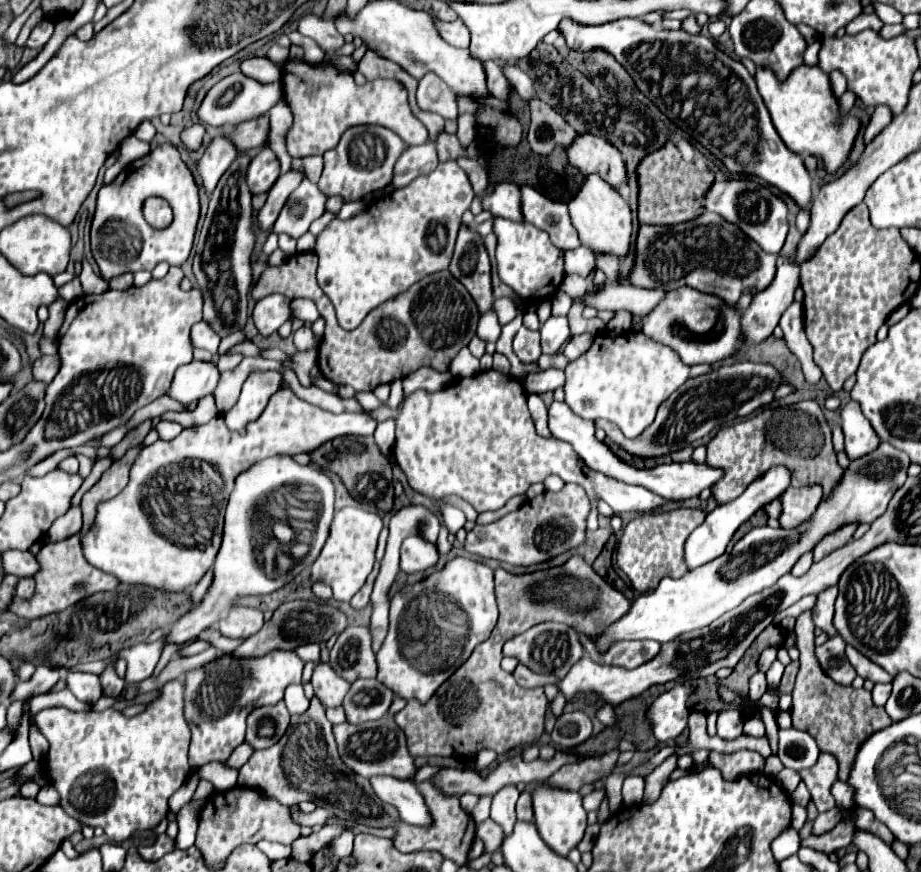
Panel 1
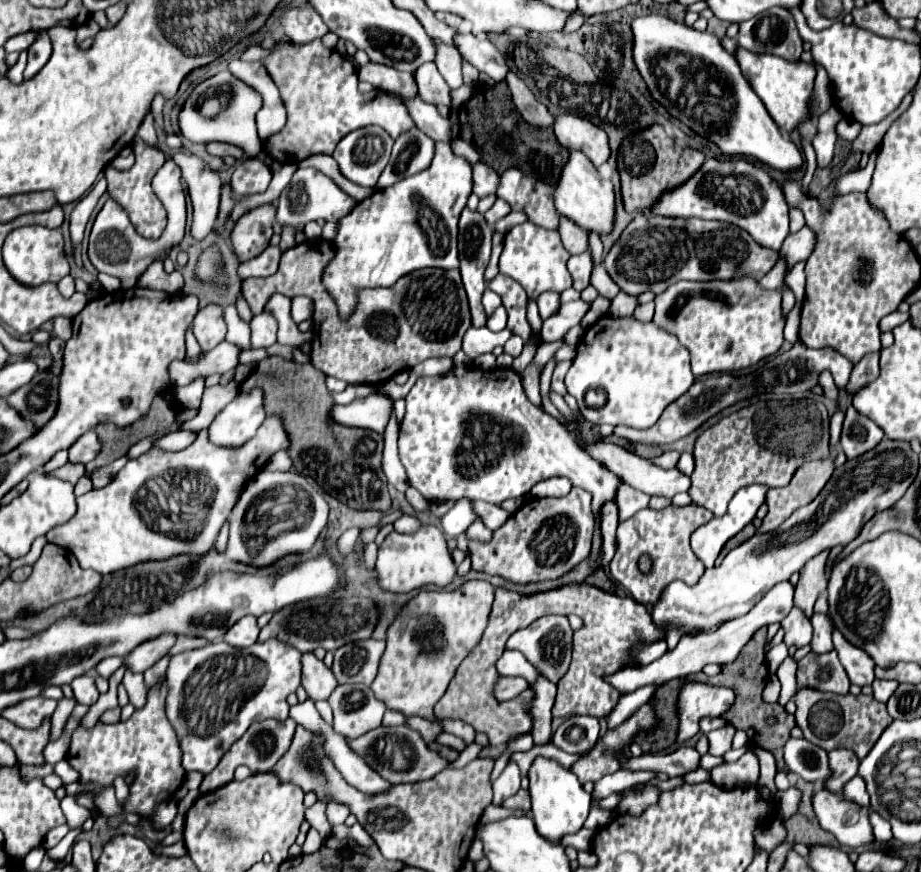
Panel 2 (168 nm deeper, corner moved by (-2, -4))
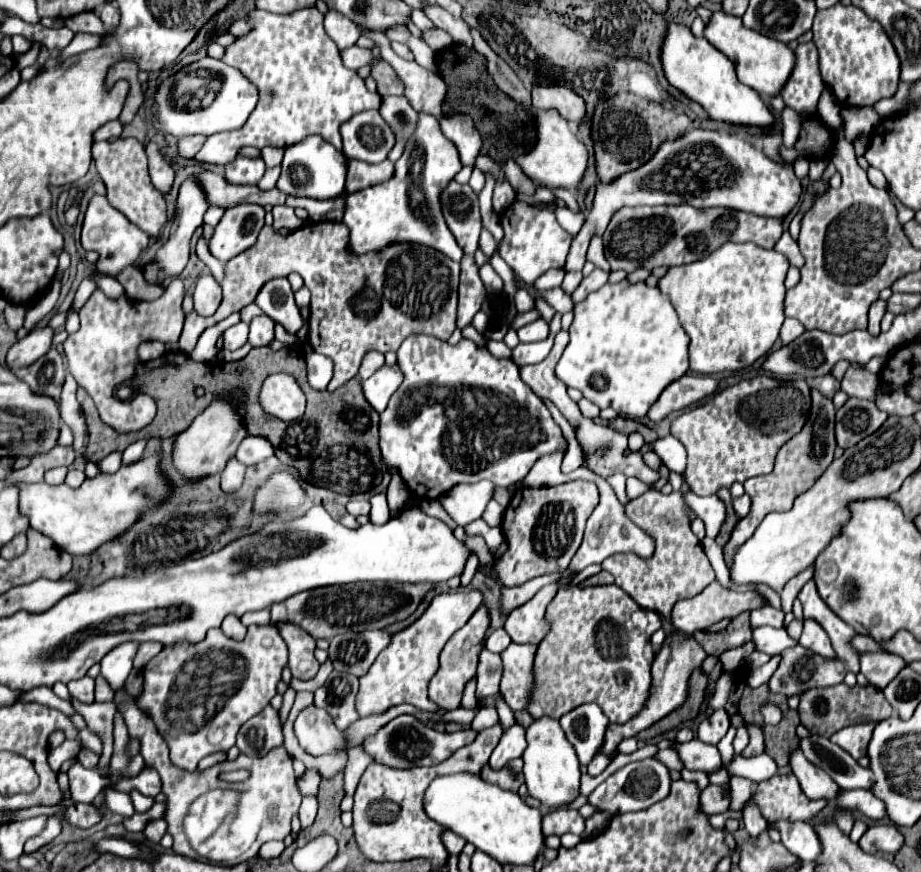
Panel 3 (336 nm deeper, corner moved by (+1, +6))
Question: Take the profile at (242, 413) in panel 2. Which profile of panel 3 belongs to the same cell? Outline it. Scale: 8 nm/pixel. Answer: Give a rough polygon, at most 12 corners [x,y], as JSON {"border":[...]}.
{"border":[[213,402],[173,442],[187,484],[221,472],[247,432]]}

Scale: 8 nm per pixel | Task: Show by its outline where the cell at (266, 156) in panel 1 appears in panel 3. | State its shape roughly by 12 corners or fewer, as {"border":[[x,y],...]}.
{"border":[[247,156],[225,166],[233,184],[257,184],[265,162]]}

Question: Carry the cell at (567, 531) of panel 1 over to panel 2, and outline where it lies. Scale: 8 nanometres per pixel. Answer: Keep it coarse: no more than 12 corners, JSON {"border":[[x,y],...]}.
{"border":[[590,494],[528,498],[488,542],[476,572],[558,578],[590,554]]}

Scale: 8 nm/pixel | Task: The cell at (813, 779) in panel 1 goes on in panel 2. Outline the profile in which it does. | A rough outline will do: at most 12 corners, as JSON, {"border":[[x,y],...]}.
{"border":[[846,748],[828,754],[828,792],[840,792],[856,776],[858,758]]}

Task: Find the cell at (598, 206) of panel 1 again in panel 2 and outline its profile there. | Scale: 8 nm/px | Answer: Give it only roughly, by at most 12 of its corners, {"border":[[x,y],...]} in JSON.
{"border":[[570,152],[554,186],[558,212],[586,232],[610,234],[616,192]]}

